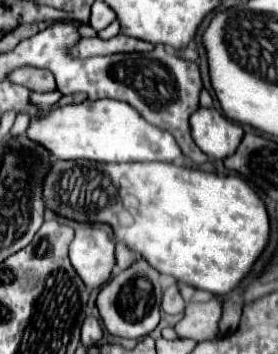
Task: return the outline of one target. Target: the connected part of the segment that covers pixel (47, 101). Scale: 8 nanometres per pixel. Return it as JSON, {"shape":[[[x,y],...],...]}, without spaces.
{"shape":[[[32,91],[30,93],[30,103],[34,107],[38,107],[38,109],[46,109],[46,107],[52,107],[60,97],[62,97],[60,91],[52,91],[52,93],[36,93],[36,91]]]}

